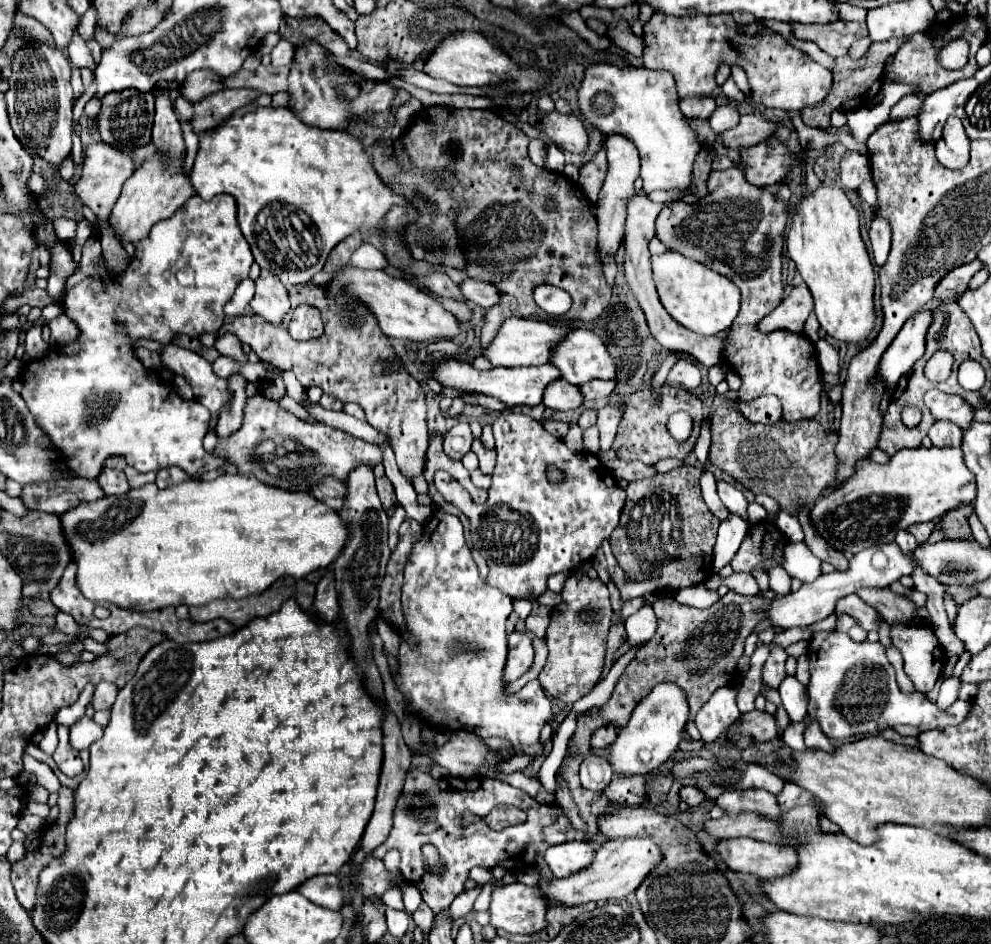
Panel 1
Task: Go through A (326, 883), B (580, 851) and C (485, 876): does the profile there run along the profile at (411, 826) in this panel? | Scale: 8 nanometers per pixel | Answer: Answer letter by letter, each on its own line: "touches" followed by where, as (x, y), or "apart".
A: apart
B: touches (566, 841)
C: touches (478, 866)

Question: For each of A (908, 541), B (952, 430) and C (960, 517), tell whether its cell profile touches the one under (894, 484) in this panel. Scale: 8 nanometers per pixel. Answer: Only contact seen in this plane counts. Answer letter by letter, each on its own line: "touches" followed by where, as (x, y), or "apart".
A: touches (897, 531)
B: touches (946, 447)
C: touches (955, 510)

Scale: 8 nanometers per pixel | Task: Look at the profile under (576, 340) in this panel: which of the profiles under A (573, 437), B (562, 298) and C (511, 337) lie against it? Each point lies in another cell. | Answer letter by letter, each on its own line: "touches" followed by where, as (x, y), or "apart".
A: apart
B: apart
C: touches (558, 344)

